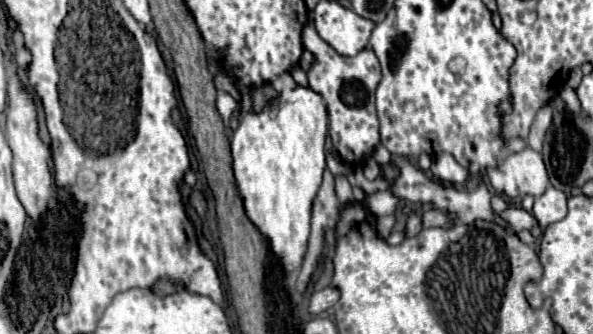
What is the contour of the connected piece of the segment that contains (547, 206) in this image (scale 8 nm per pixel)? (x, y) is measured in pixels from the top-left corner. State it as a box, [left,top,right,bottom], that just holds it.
[532,187,566,229]

